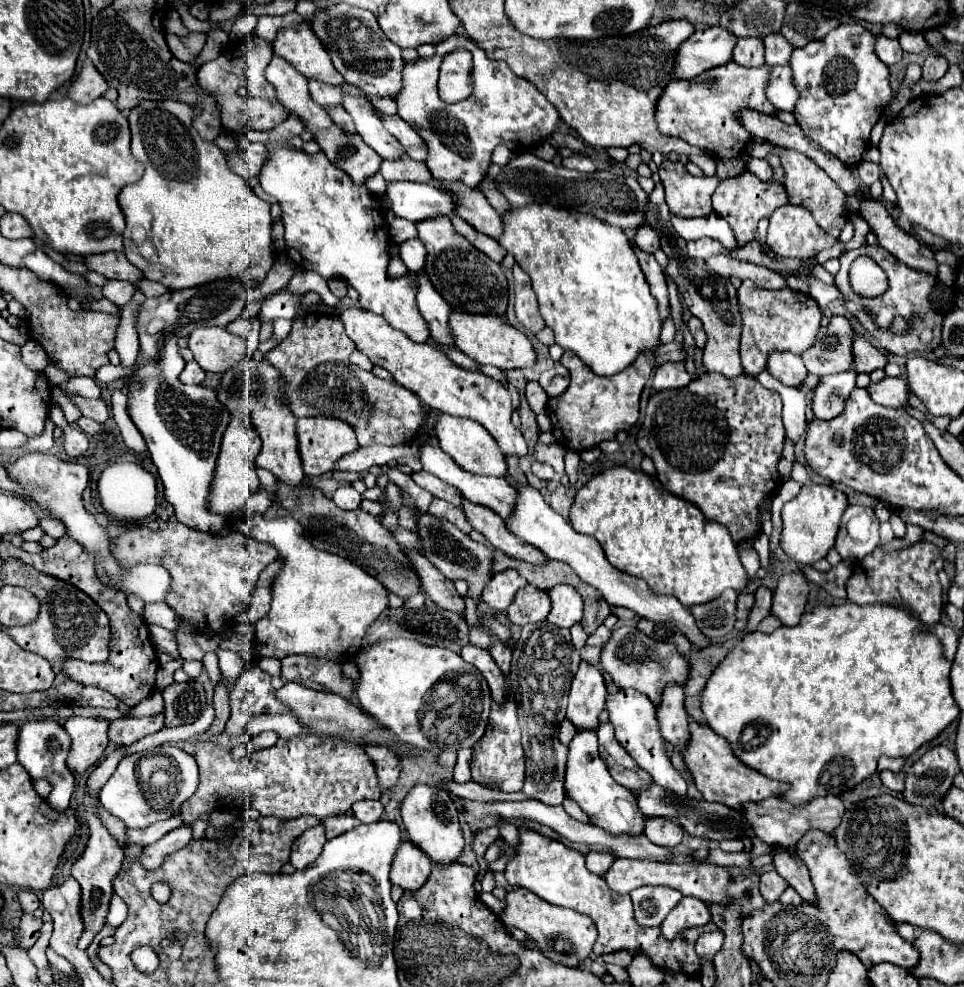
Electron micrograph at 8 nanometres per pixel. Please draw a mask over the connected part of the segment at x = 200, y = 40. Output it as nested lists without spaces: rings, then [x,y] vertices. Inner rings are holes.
[[[171,33],[165,35],[171,53],[173,53],[177,59],[185,61],[185,63],[187,63],[189,59],[193,59],[195,55],[201,53],[201,49],[203,49],[203,45],[205,45],[205,37],[207,37],[207,35],[203,35],[203,33],[195,33],[195,35],[189,33],[187,37],[171,35]]]

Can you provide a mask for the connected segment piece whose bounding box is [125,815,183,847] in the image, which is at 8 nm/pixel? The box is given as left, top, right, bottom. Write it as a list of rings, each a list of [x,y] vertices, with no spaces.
[[[173,815],[171,819],[157,821],[157,823],[153,823],[153,825],[149,825],[147,829],[131,829],[131,831],[127,831],[125,843],[127,843],[127,845],[143,845],[143,847],[147,847],[147,845],[159,841],[165,833],[169,833],[169,831],[173,831],[175,827],[181,827],[181,825],[183,825],[181,819],[177,819],[177,815]]]

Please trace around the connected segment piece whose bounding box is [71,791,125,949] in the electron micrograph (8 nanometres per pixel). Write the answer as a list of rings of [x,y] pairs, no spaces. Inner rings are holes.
[[[85,791],[83,807],[85,807],[85,821],[89,825],[89,839],[87,839],[83,853],[77,857],[77,861],[73,863],[73,869],[71,869],[71,875],[81,885],[81,919],[83,919],[85,929],[83,929],[77,943],[79,949],[87,949],[91,945],[91,941],[95,939],[95,935],[105,925],[105,917],[107,917],[107,911],[109,911],[111,897],[113,897],[111,881],[113,881],[113,875],[117,875],[117,871],[121,869],[121,863],[123,863],[123,857],[125,857],[125,849],[109,833],[109,829],[103,825],[101,817],[95,811],[97,795],[91,793],[91,791]]]

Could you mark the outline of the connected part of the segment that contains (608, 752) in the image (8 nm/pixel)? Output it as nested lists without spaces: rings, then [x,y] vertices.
[[[609,723],[599,725],[599,755],[605,761],[607,769],[611,771],[613,779],[627,787],[635,797],[641,791],[649,791],[653,787],[653,777],[641,767],[637,767],[635,759],[617,743],[613,735],[613,727]]]

